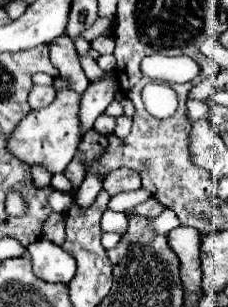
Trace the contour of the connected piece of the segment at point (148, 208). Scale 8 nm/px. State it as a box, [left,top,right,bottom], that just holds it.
[133,198,165,216]

